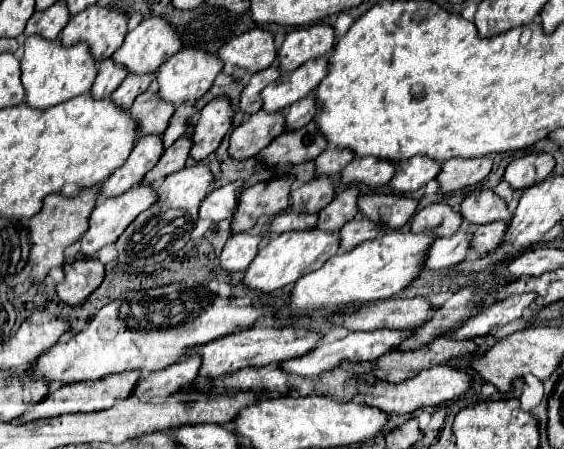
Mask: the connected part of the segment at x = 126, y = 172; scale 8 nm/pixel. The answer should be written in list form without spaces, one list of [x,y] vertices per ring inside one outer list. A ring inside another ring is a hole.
[[[144,135],[136,141],[134,149],[130,151],[126,163],[118,167],[104,183],[98,187],[100,197],[116,197],[124,191],[132,189],[136,183],[142,181],[142,177],[152,169],[160,155],[162,155],[162,141],[160,135]]]

